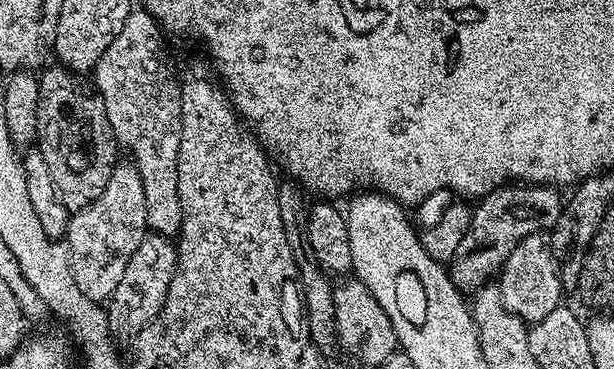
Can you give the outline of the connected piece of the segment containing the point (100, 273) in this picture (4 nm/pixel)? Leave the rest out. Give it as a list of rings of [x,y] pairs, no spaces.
[[[117,162],[106,189],[102,189],[102,197],[79,208],[68,221],[68,260],[74,285],[82,297],[97,305],[112,298],[114,289],[118,289],[118,281],[122,281],[122,273],[126,273],[126,264],[134,257],[134,249],[138,249],[148,230],[146,193],[142,193],[138,169],[131,162]]]

